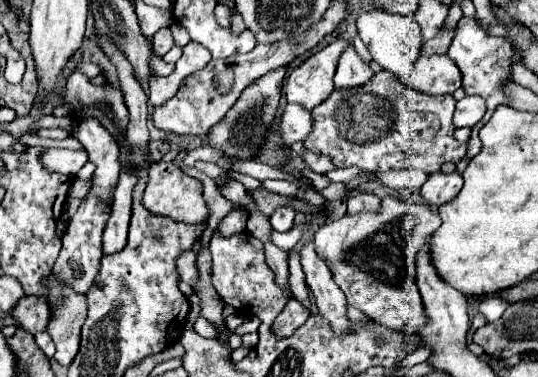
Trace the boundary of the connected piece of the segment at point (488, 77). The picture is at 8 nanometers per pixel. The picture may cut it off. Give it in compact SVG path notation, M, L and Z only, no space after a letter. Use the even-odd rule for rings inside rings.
M463 16L459 22L457 22L457 28L455 28L455 36L451 40L451 46L447 50L447 56L459 66L461 74L463 74L463 90L465 94L477 94L481 96L485 102L487 102L487 112L485 116L473 126L473 132L471 132L471 138L467 142L467 158L473 158L479 154L481 150L481 140L479 140L479 130L481 126L491 118L491 114L495 112L495 108L499 104L507 104L507 98L501 90L501 84L509 78L509 66L511 66L511 44L505 40L505 38L499 38L499 36L491 36L487 32L487 28L483 28L481 24L477 24L475 18L471 16Z

